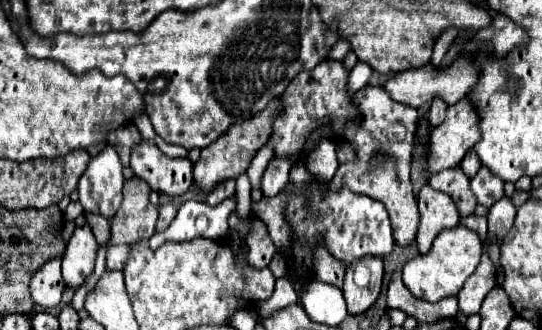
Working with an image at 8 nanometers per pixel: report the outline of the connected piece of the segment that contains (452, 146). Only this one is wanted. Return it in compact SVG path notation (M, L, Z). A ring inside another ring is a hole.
M464 98L448 108L446 120L440 126L430 130L430 152L426 158L428 176L444 168L456 168L478 140L478 114Z

